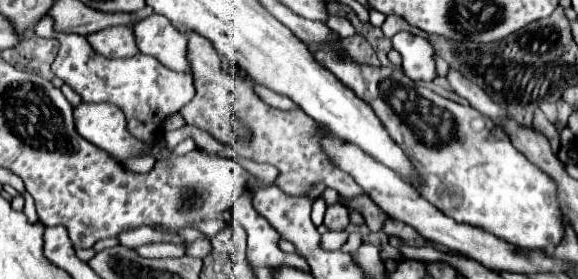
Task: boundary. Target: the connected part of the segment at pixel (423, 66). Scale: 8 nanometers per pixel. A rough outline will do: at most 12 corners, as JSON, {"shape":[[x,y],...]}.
{"shape":[[397,33],[393,49],[413,81],[437,77],[435,53],[427,39]]}

